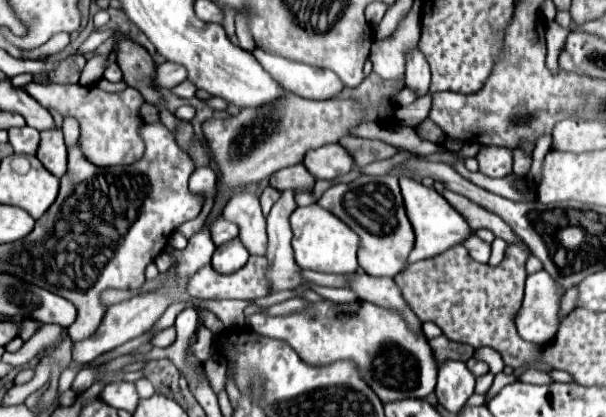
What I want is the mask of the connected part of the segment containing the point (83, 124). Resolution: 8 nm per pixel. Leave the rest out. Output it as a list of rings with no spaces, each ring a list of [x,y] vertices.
[[[28,83],[24,89],[28,91],[28,95],[38,99],[46,109],[58,109],[62,115],[72,115],[80,121],[82,153],[94,165],[98,167],[130,165],[132,161],[138,161],[142,157],[144,143],[138,135],[142,119],[138,111],[144,99],[134,87],[126,87],[122,93],[104,93],[96,87],[84,87],[84,85]]]

